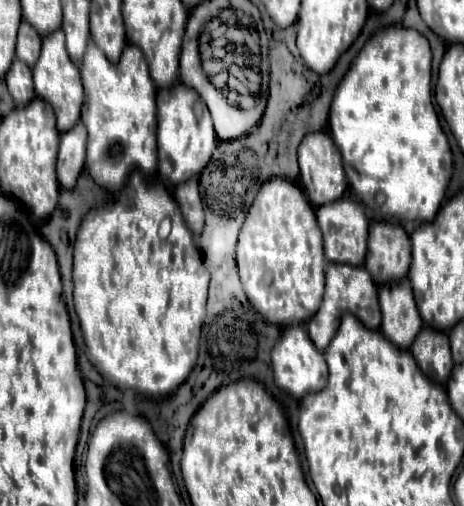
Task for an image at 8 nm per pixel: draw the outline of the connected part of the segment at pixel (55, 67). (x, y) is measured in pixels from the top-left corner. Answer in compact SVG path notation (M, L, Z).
M58 28L42 38L42 54L32 68L34 74L34 88L36 94L44 100L48 100L54 108L56 120L58 120L58 130L66 132L74 126L74 122L80 118L80 108L82 108L82 80L80 80L80 70L76 64L70 60L66 52L66 42L64 42L64 32Z

